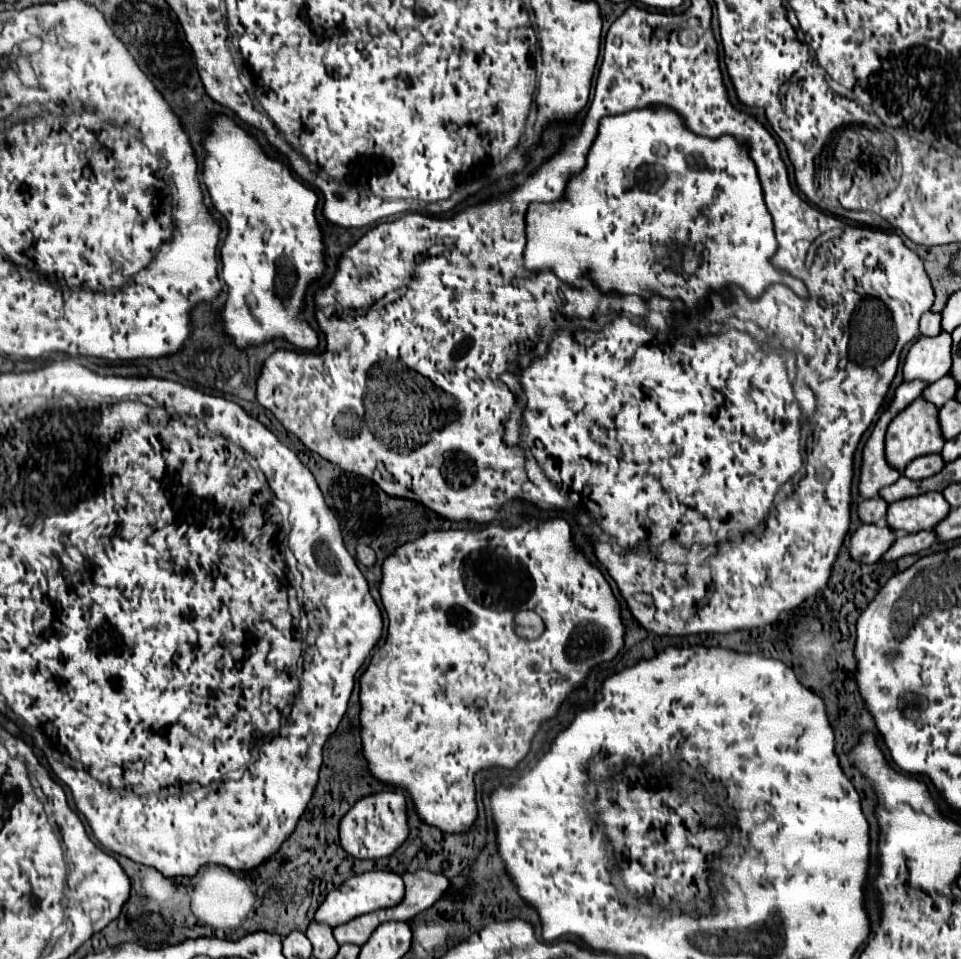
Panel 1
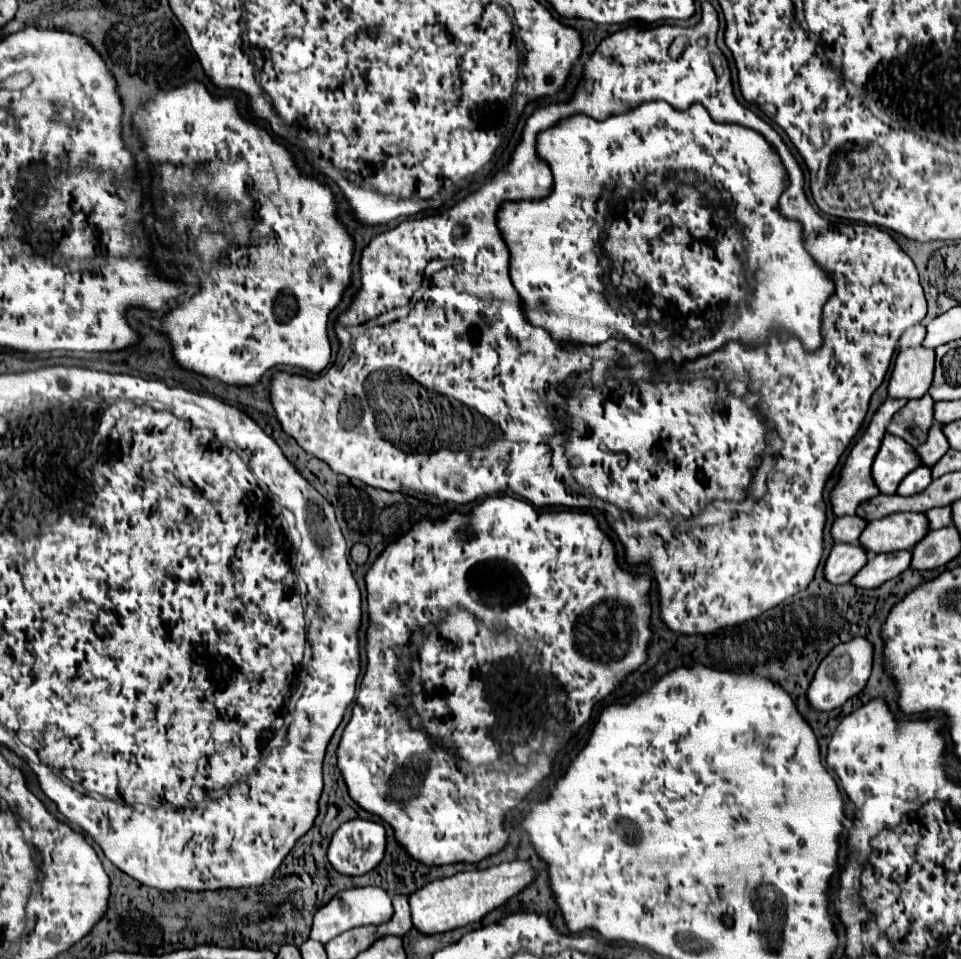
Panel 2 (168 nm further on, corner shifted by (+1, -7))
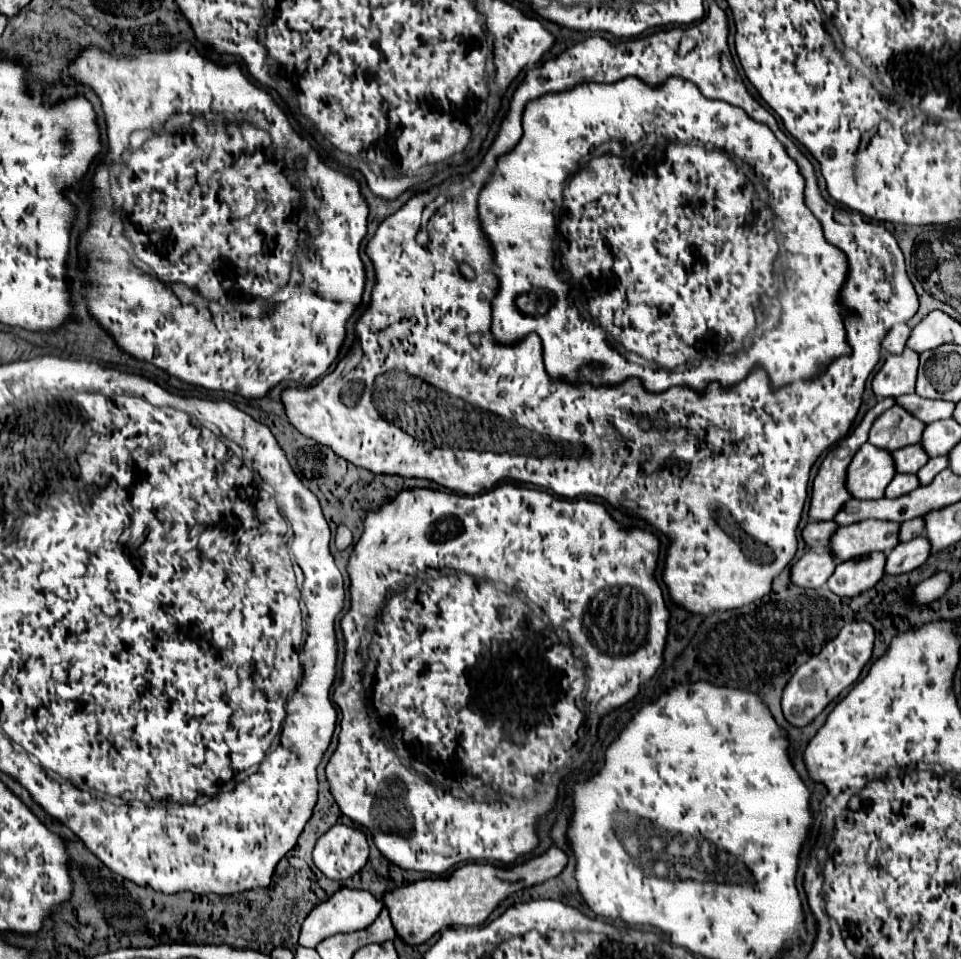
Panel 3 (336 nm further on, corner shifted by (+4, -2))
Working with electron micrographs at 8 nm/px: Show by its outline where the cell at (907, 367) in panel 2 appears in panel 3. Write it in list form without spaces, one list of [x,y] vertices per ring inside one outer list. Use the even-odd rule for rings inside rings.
[[[909,347],[899,355],[889,355],[881,371],[873,377],[873,393],[877,397],[899,397],[915,393],[915,375],[919,369],[919,353]]]

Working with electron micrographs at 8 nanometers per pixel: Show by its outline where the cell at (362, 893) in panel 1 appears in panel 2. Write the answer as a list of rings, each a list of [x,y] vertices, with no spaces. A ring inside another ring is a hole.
[[[366,886],[366,888],[350,888],[344,892],[338,892],[326,906],[322,906],[316,914],[314,914],[314,922],[312,922],[312,932],[310,938],[316,942],[330,942],[332,938],[336,938],[338,934],[352,930],[352,928],[360,928],[360,926],[378,926],[390,920],[392,916],[392,900],[390,896],[376,886]]]

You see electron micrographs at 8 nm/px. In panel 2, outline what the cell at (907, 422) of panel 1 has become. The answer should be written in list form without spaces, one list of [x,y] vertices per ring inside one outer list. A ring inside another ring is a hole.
[[[884,436],[872,464],[874,484],[880,494],[896,494],[902,478],[908,476],[916,466],[920,466],[920,458],[910,444],[898,440],[896,436]]]

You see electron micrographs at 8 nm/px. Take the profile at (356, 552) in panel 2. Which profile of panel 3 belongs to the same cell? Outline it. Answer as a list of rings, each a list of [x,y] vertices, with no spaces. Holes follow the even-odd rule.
[[[339,527],[337,529],[337,535],[335,535],[335,545],[337,545],[337,549],[341,549],[341,551],[345,551],[347,547],[351,547],[351,543],[353,543],[353,533],[347,529],[347,527]]]

